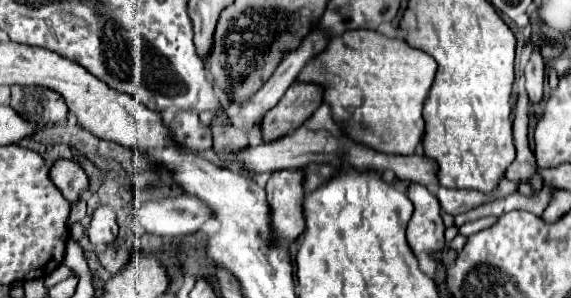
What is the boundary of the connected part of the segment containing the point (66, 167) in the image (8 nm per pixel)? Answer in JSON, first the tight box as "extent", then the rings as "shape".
{"extent":[49,158,87,202],"shape":[[[65,158],[55,160],[51,166],[49,178],[69,202],[75,202],[79,192],[87,188],[87,176],[81,170],[81,166],[73,160],[65,160]]]}

